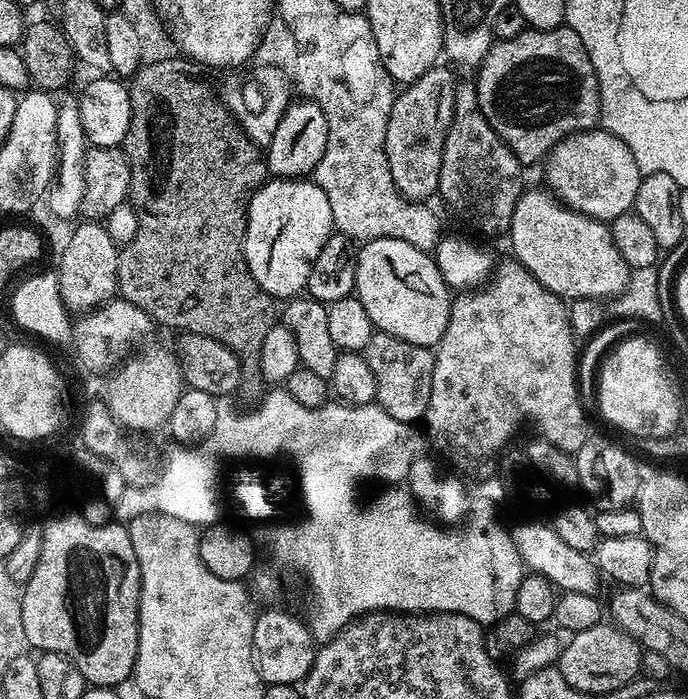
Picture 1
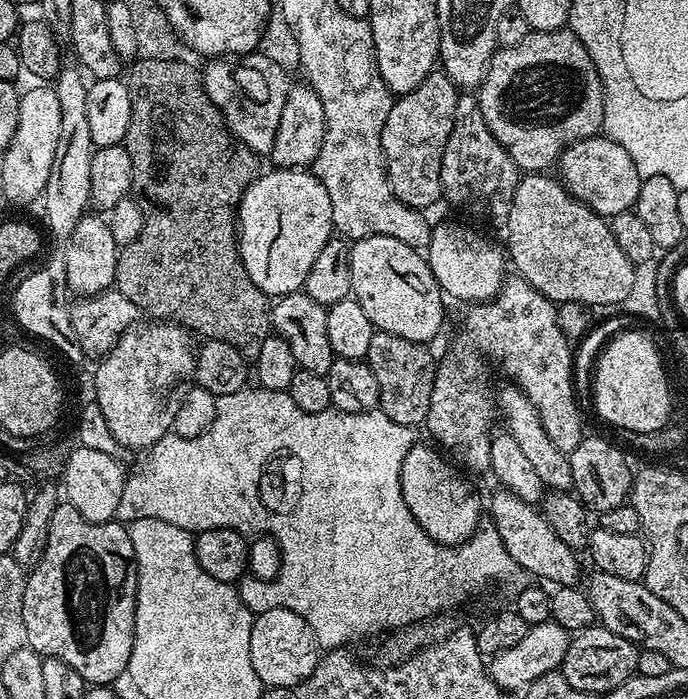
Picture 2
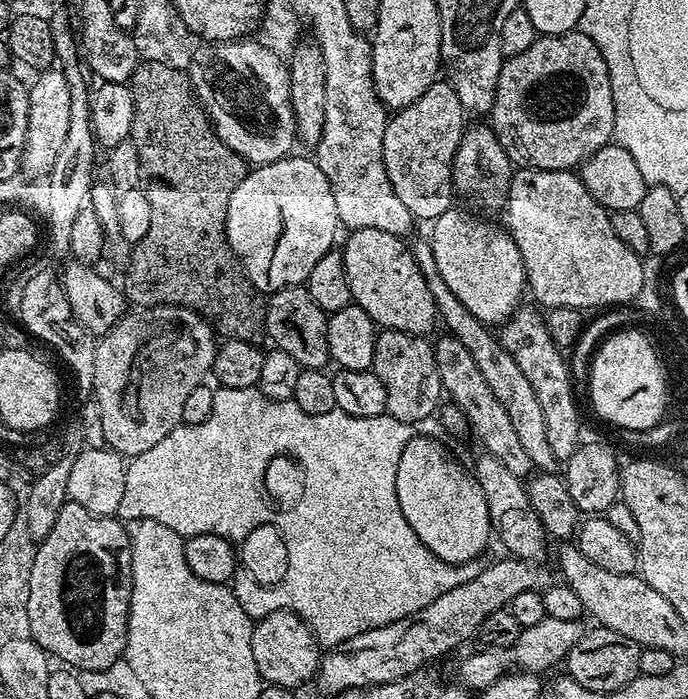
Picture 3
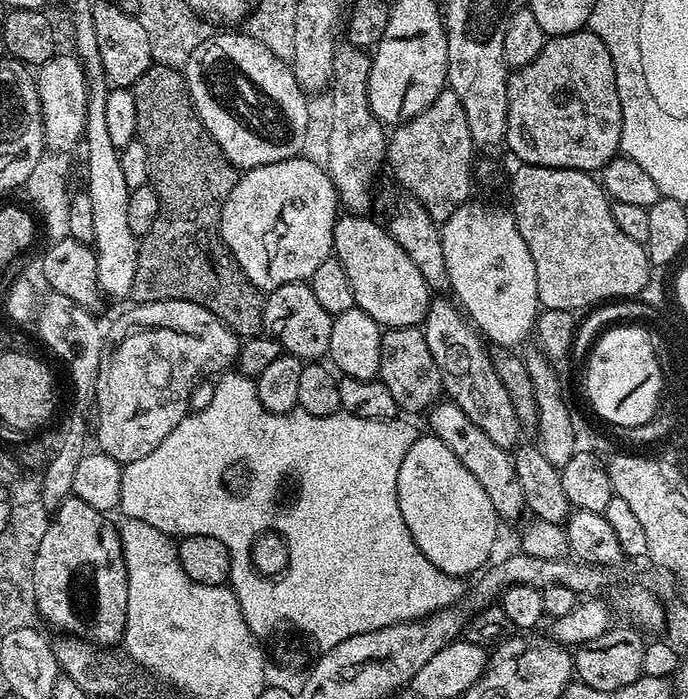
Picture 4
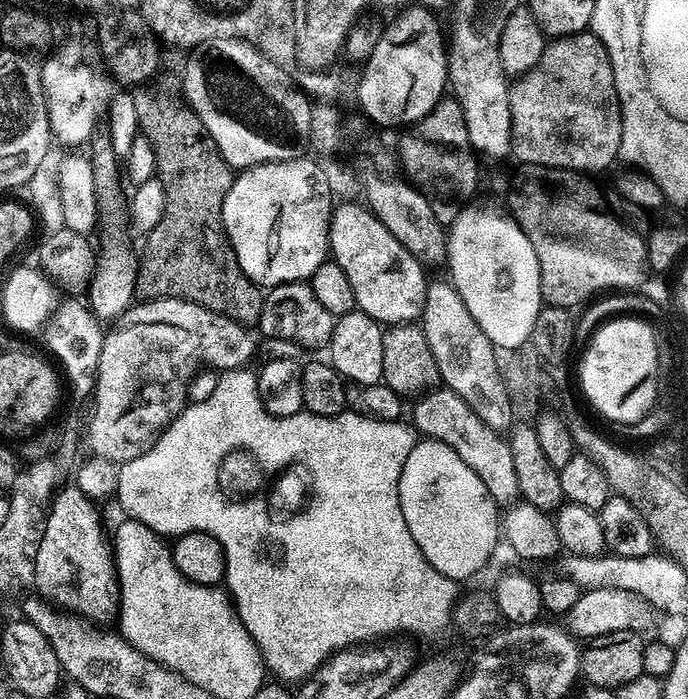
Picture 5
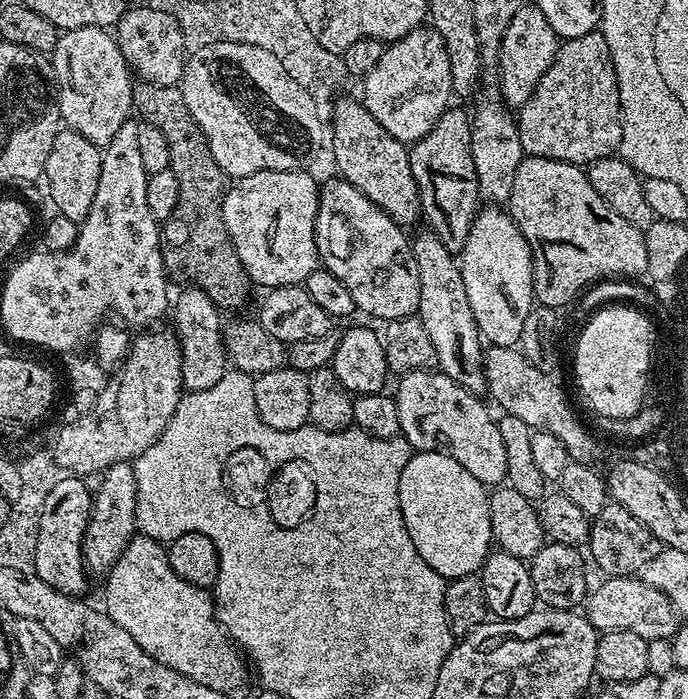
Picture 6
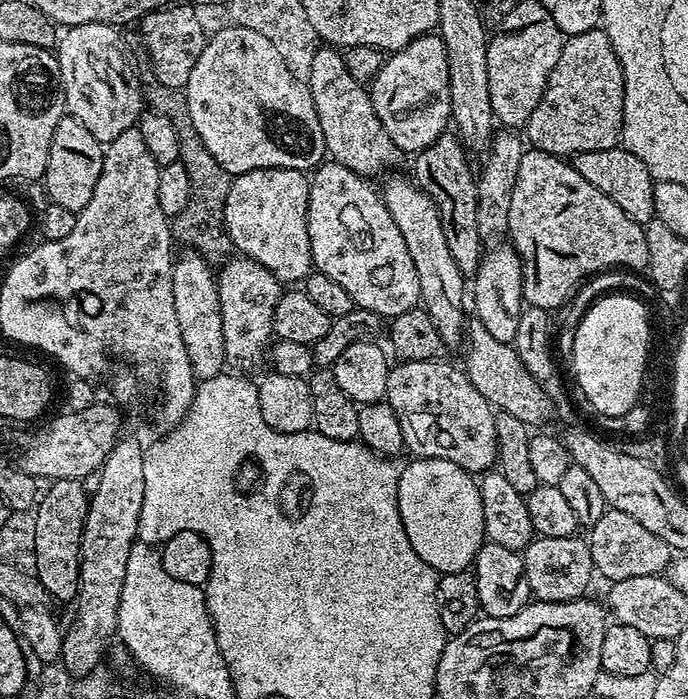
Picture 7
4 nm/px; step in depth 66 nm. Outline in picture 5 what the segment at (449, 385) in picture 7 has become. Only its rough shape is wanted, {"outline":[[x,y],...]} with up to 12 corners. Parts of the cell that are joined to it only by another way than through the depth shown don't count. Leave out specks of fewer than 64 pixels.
{"outline":[[445,386],[410,408],[450,446],[498,505],[519,497],[507,439]]}

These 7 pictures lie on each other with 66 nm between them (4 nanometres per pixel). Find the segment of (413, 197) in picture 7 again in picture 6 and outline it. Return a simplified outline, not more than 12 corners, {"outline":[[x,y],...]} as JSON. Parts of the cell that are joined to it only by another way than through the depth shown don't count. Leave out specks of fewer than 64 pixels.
{"outline":[[431,230],[410,243],[416,312],[437,369],[487,391],[486,344],[457,257]]}

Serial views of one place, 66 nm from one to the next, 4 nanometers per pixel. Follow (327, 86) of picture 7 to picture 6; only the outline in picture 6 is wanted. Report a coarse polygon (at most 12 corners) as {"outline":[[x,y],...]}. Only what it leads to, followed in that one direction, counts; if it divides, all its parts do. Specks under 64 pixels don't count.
{"outline":[[359,99],[333,106],[330,148],[401,226],[422,216],[408,148]]}

